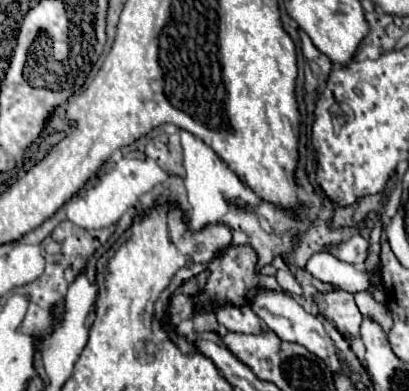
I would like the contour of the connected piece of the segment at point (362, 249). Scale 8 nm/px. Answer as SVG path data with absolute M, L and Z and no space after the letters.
M355 235L351 237L349 241L341 243L339 247L329 247L329 251L339 257L341 261L347 261L347 263L353 263L353 265L361 265L365 263L367 259L367 253L369 253L369 241L363 239L361 235Z

